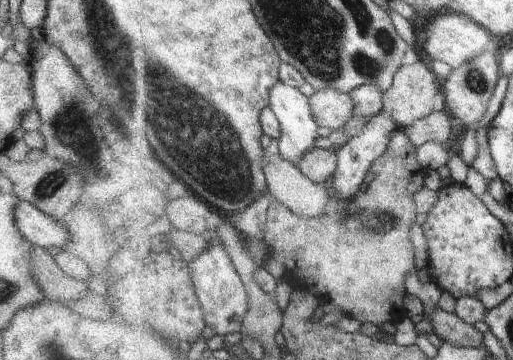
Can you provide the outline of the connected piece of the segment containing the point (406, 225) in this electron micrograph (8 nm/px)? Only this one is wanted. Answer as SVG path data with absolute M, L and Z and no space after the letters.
M398 129L391 136L389 149L372 166L372 172L376 177L368 190L360 190L353 197L342 198L332 182L323 213L315 217L300 216L276 199L268 209L263 230L263 240L267 243L268 255L281 253L282 258L292 258L292 276L294 282L299 280L297 286L300 289L307 290L322 301L332 301L341 308L345 316L353 316L361 324L372 322L380 326L388 321L397 323L406 316L405 280L412 271L416 271L416 252L410 238L410 226L416 222L418 215L413 196L416 191L421 190L426 176L426 169L418 162L417 150L406 130Z

